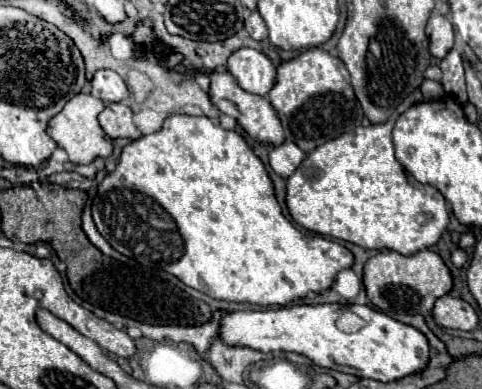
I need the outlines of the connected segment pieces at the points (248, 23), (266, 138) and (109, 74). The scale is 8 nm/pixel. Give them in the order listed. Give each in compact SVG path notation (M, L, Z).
M251 12L251 16L245 20L245 30L249 32L249 36L253 40L265 40L267 38L267 26L263 22L263 18L259 16L259 12Z
M211 72L209 74L211 86L209 86L209 100L227 116L233 116L239 126L255 140L265 142L265 144L283 144L283 126L277 118L275 108L271 106L271 102L265 96L257 96L251 92L245 92L237 80L229 74L229 72Z
M97 70L91 80L91 94L95 98L101 98L105 104L109 104L109 102L125 100L129 96L129 90L117 72Z

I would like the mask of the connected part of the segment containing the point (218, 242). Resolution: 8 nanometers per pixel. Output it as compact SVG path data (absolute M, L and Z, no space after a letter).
M171 114L161 130L157 130L155 134L147 134L141 136L137 140L131 140L123 150L121 156L117 160L117 168L107 174L101 184L97 186L97 194L91 202L91 214L93 214L93 222L99 230L99 234L123 256L129 256L133 260L137 260L143 266L149 268L159 268L165 270L173 276L177 276L185 286L191 286L211 298L219 298L219 300L227 300L227 302L249 302L249 304L259 304L259 306L285 306L297 298L305 298L307 292L319 292L323 288L329 288L337 276L339 270L343 268L351 268L353 264L353 254L333 242L327 240L319 234L311 234L305 232L297 226L293 226L281 212L275 192L273 192L273 184L267 176L267 170L263 166L263 162L253 154L253 150L247 146L247 142L243 140L241 134L231 132L231 130L223 130L219 124L211 122L207 116L187 116L187 114Z

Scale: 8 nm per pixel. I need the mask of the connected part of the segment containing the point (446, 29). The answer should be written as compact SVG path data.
M433 12L433 16L427 22L427 38L429 38L429 52L435 58L445 58L447 52L453 48L455 34L451 22L441 16L439 12Z

